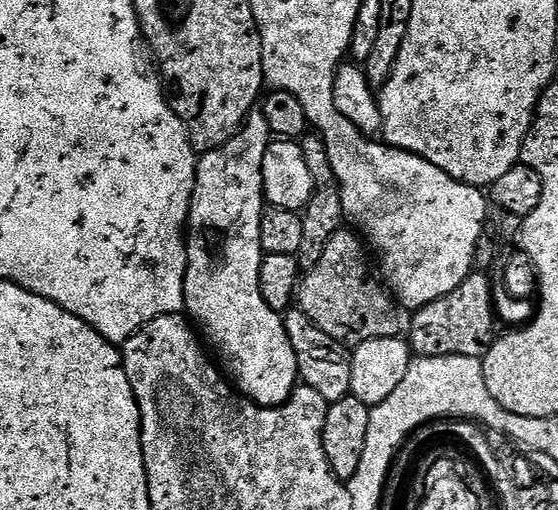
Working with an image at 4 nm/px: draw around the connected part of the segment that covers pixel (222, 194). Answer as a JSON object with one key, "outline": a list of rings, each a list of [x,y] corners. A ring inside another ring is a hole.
{"outline":[[[255,107],[246,116],[240,132],[228,139],[224,147],[199,156],[190,204],[186,242],[188,267],[184,283],[185,312],[189,320],[197,326],[208,345],[210,340],[209,348],[215,354],[222,353],[226,360],[225,372],[232,378],[237,392],[265,409],[275,409],[277,405],[282,405],[292,396],[300,381],[296,351],[292,351],[283,314],[272,311],[272,307],[264,303],[264,295],[260,295],[260,263],[264,256],[260,243],[260,219],[266,196],[262,168],[264,151],[268,151],[271,140],[268,119],[264,119],[261,108]]]}

